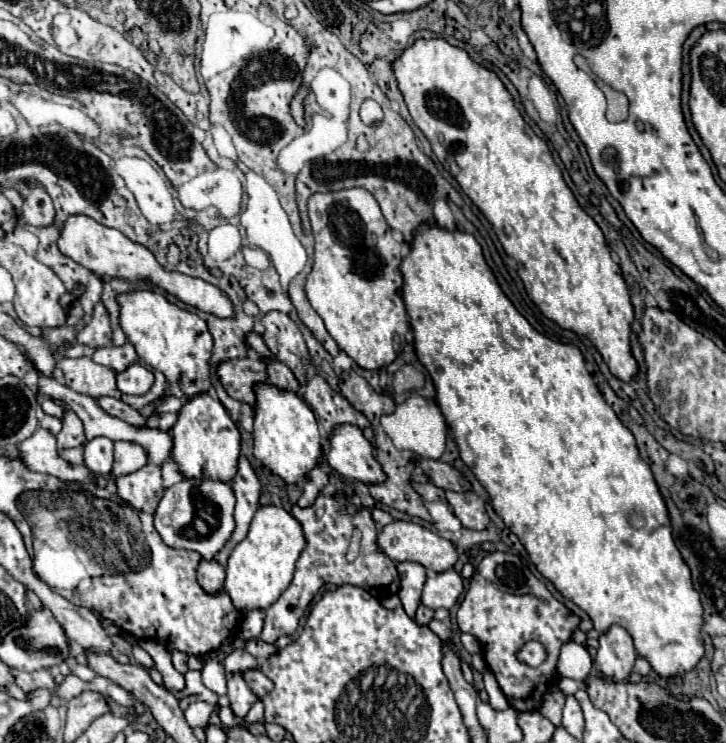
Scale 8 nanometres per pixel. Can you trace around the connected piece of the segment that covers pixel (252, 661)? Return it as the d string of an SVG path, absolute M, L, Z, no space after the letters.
M234 650L232 654L228 654L224 660L224 670L226 674L234 674L234 672L246 672L246 670L252 670L252 668L258 668L256 664L256 658L252 654L248 654L246 650Z

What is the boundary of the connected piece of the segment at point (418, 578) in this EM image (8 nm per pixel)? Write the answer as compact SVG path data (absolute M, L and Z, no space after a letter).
M398 564L398 572L400 572L400 600L402 606L406 610L406 614L410 618L414 618L416 608L420 604L420 594L422 594L422 586L426 582L426 568L422 564Z

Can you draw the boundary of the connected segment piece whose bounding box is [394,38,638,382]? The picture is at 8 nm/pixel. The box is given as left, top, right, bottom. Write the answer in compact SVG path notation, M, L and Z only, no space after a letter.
M442 38L416 40L394 62L394 74L412 120L428 138L436 158L492 224L506 254L518 262L518 274L530 300L558 326L586 336L602 354L610 372L624 382L632 382L638 374L638 362L630 348L634 308L622 270L612 260L600 226L580 208L566 186L548 144L522 120L500 78Z

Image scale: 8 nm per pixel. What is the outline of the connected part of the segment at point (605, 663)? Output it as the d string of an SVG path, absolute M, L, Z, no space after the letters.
M612 626L608 634L598 638L598 654L594 658L596 668L604 678L610 680L626 680L634 668L636 650L630 634L622 626Z

